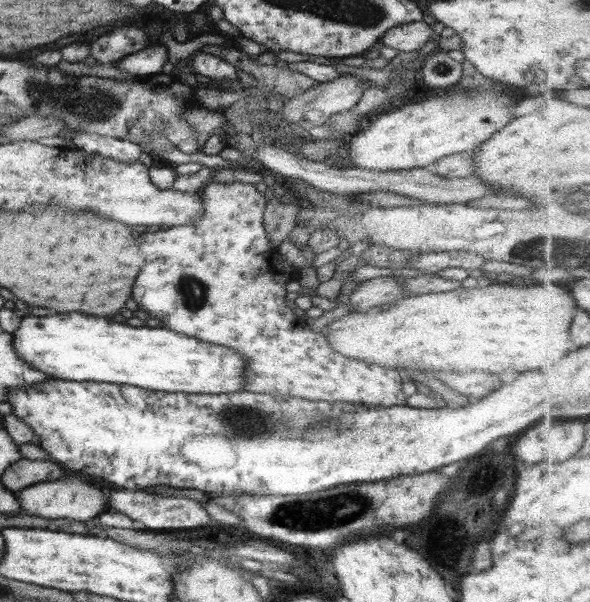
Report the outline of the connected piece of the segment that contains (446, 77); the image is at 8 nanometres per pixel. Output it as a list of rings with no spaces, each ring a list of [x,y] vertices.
[[[439,52],[428,56],[423,61],[421,79],[431,89],[445,89],[455,85],[462,78],[462,63],[449,57],[447,52]]]

